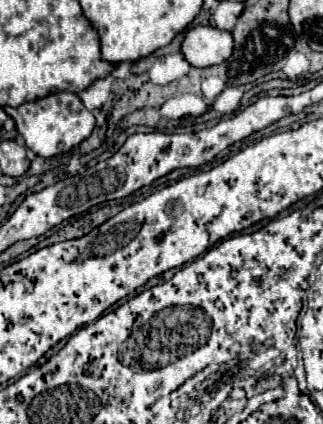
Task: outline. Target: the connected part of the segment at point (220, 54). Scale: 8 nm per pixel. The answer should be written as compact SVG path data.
M198 25L186 31L182 53L192 67L212 67L224 63L232 55L232 35L216 27Z

